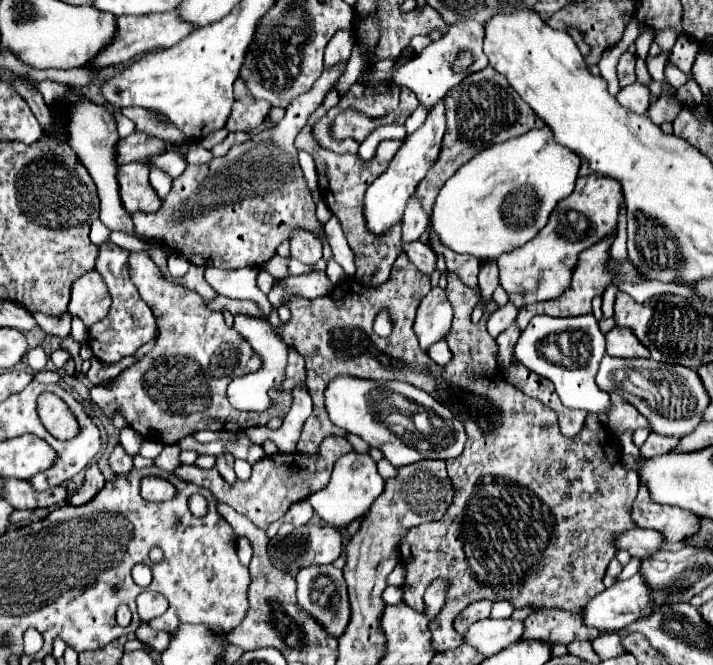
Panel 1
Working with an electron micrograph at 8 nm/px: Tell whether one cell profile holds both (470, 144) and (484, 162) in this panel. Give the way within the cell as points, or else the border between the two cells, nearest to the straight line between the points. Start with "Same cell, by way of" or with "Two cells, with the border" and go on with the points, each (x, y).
Two cells, with the border (448, 180), (457, 172), (459, 167), (462, 167), (467, 161), (478, 155), (479, 151), (484, 151), (491, 145), (496, 145), (515, 137)

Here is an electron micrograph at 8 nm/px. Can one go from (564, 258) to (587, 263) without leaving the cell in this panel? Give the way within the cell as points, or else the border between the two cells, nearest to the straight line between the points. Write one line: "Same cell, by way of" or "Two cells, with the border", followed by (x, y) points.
Two cells, with the border (519, 311), (526, 306), (550, 301), (563, 295), (567, 290), (568, 284), (571, 284), (571, 275), (579, 253), (599, 244), (608, 236), (616, 234)

